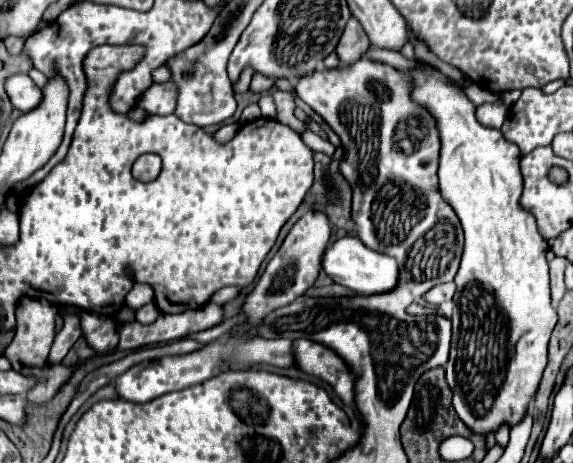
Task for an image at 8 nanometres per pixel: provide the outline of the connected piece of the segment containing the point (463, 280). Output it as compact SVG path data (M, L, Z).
M421 64L421 70L409 72L413 76L413 100L423 104L435 118L441 134L441 162L439 188L443 198L457 212L465 230L465 250L459 272L455 276L455 308L453 308L453 344L449 362L445 364L447 384L453 390L453 408L471 432L487 436L495 434L503 424L517 426L525 418L529 402L535 398L545 364L549 336L557 324L557 312L551 306L549 266L545 254L547 240L539 234L535 216L521 204L523 176L519 172L519 148L503 138L499 130L485 128L475 118L475 106L461 88L447 82L447 76Z

